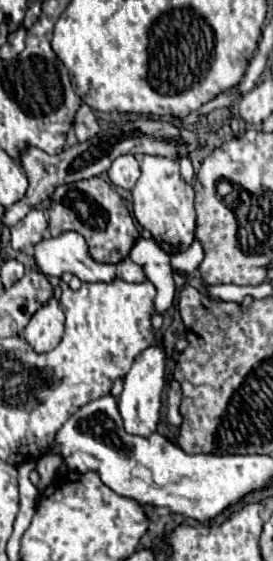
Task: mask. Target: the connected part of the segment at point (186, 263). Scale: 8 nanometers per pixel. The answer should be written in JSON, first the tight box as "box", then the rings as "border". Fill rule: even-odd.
{"box":[170,240,204,276],"border":[[[196,240],[188,250],[172,254],[170,256],[170,264],[172,264],[172,270],[174,272],[178,272],[182,276],[188,276],[190,272],[194,272],[200,266],[202,258],[204,258],[204,250],[202,250],[200,242]]]}

